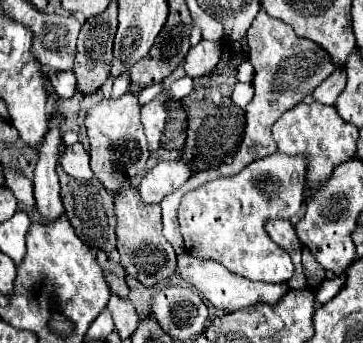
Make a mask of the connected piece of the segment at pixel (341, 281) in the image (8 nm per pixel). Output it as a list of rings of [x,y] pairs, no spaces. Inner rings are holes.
[[[343,273],[341,277],[333,277],[333,279],[323,281],[323,285],[317,289],[317,301],[319,301],[319,305],[327,303],[329,299],[335,297],[335,293],[339,293],[339,289],[345,285],[345,277],[347,275]]]

